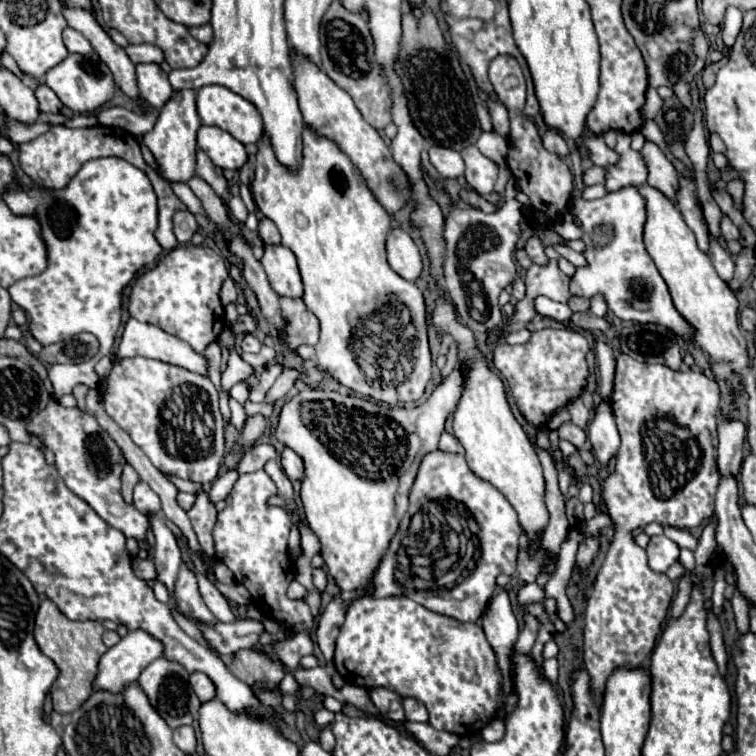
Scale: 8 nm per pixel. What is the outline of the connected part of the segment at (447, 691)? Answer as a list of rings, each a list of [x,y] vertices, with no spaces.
[[[363,596],[355,600],[347,610],[345,624],[341,626],[337,638],[335,668],[347,684],[363,688],[385,686],[403,698],[411,696],[421,700],[427,706],[429,724],[433,728],[453,732],[461,738],[469,738],[481,732],[503,704],[497,658],[483,634],[483,628],[479,624],[463,624],[451,620],[449,616],[435,614],[407,596]]]

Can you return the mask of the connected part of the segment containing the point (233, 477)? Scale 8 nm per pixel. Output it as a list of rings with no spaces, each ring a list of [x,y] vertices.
[[[225,470],[217,476],[217,480],[211,484],[211,490],[209,490],[209,496],[211,496],[211,502],[219,502],[219,500],[225,500],[227,494],[231,492],[233,484],[237,482],[237,470]]]

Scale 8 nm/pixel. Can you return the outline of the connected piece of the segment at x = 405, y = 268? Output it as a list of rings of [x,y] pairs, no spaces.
[[[393,228],[387,236],[387,260],[389,266],[405,280],[417,280],[423,270],[419,248],[401,228]]]

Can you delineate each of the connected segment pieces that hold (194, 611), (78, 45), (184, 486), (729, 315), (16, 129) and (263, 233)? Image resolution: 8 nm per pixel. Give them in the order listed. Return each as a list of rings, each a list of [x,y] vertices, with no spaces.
[[[185,562],[179,570],[179,578],[177,578],[177,584],[175,584],[175,596],[177,596],[175,608],[181,614],[191,616],[199,622],[215,622],[215,616],[209,612],[209,608],[205,606],[205,602],[199,594],[195,572]]]
[[[65,28],[63,30],[63,42],[67,46],[69,52],[77,52],[77,54],[89,54],[93,48],[89,44],[89,40],[75,28]]]
[[[167,475],[169,480],[175,484],[176,488],[179,490],[179,492],[188,492],[197,494],[197,492],[200,492],[202,490],[202,485],[196,482],[191,482],[190,480],[183,480],[176,476],[170,476]]]
[[[643,184],[639,188],[639,194],[645,198],[647,206],[647,222],[643,230],[645,248],[653,258],[657,270],[661,272],[663,280],[667,282],[675,308],[695,328],[695,344],[707,354],[717,380],[725,380],[727,384],[735,386],[741,380],[739,370],[745,368],[749,362],[745,338],[741,336],[737,324],[739,302],[733,290],[717,276],[709,256],[699,252],[695,244],[695,234],[685,224],[673,200],[649,184]]]
[[[5,116],[5,128],[7,128],[9,140],[15,142],[15,144],[21,144],[21,142],[29,142],[29,140],[37,138],[39,134],[47,132],[49,124],[37,124],[37,122],[35,124],[23,124],[19,120]]]
[[[263,218],[263,220],[259,222],[257,232],[259,232],[259,236],[263,238],[265,244],[279,244],[279,242],[281,242],[281,234],[279,234],[277,226],[275,226],[269,218]]]

